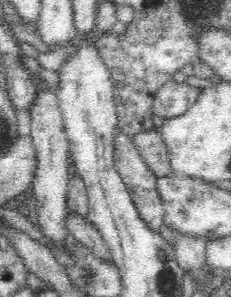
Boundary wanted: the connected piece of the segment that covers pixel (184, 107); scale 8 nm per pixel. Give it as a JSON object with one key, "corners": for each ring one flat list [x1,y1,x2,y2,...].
{"corners":[[168,80,154,92,150,100,150,114,160,116,164,120,184,115,198,100,202,91,203,89,192,87,186,81]]}

